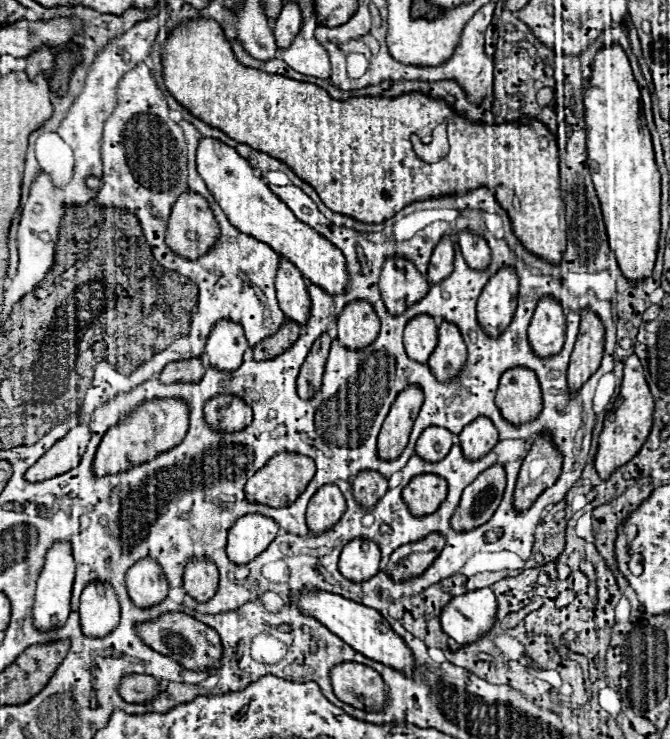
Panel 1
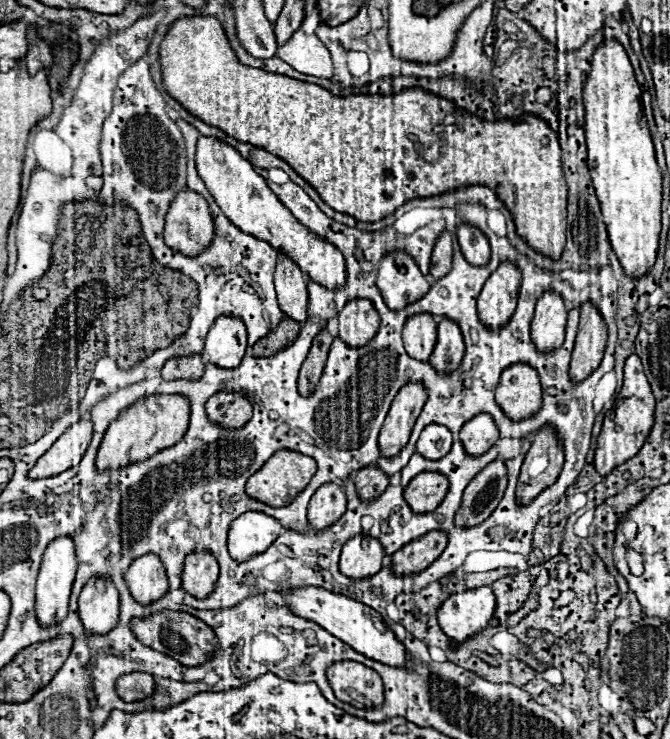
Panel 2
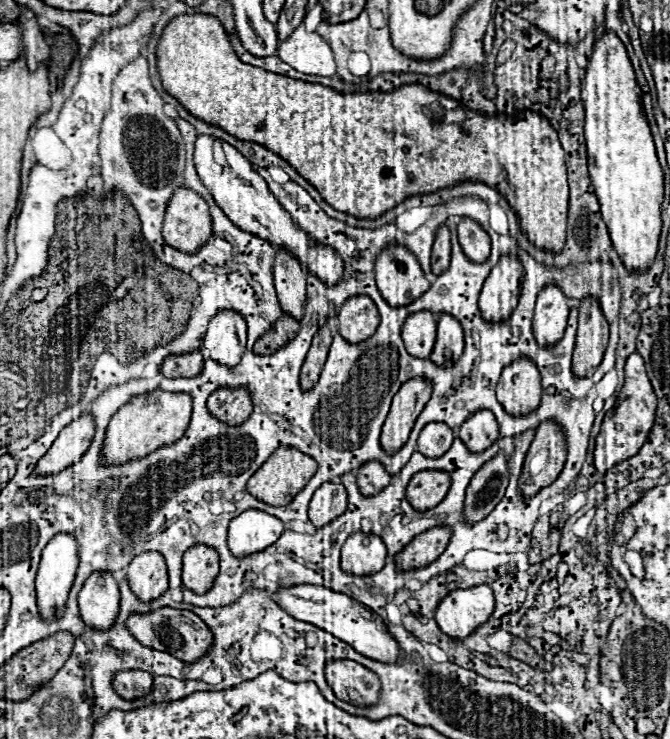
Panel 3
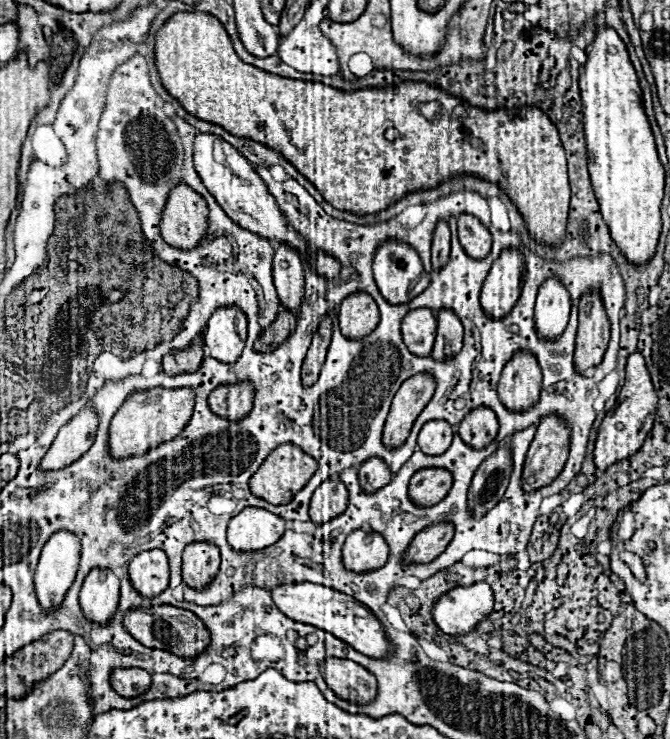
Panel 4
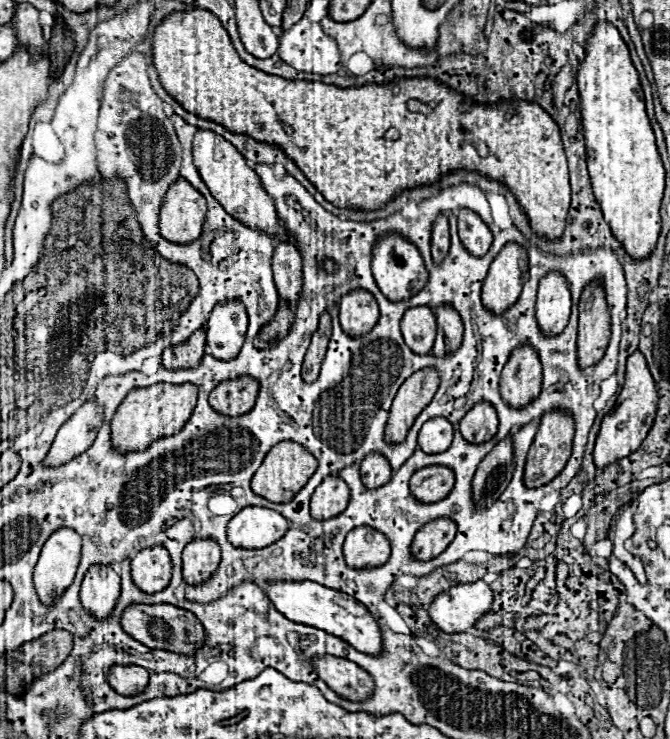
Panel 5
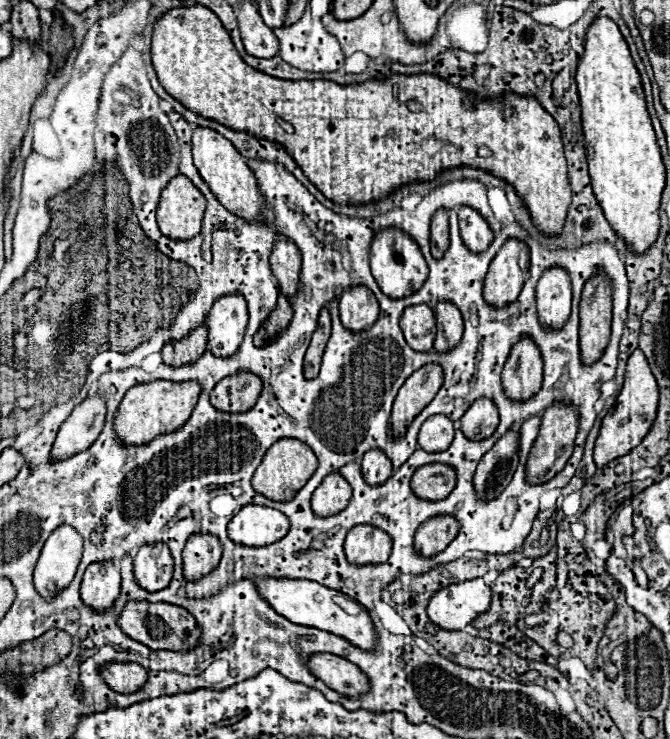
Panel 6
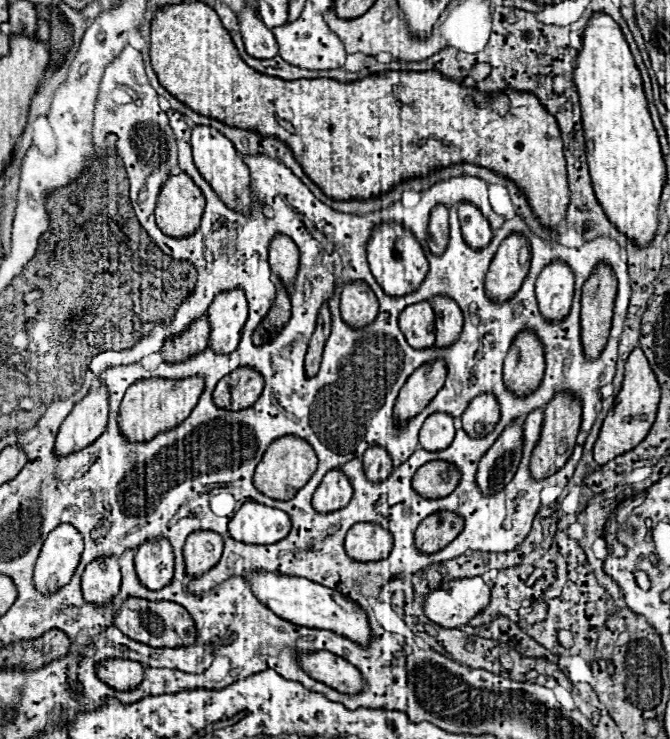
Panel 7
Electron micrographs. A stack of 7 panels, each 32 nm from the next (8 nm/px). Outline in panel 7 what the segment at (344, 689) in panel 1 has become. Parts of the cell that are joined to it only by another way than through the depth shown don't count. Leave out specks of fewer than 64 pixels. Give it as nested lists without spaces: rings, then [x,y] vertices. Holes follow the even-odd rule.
[[[306,652],[298,654],[296,660],[310,678],[324,682],[330,688],[336,688],[338,692],[360,692],[360,688],[364,688],[364,678],[360,676],[360,672],[356,672],[352,664],[340,660],[340,656],[332,652]]]

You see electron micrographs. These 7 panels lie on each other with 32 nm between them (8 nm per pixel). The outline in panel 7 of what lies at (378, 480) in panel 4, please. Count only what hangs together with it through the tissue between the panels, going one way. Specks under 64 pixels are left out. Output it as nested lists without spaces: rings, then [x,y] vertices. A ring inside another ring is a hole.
[[[372,446],[364,452],[364,474],[368,480],[384,480],[392,472],[392,458],[384,446]]]

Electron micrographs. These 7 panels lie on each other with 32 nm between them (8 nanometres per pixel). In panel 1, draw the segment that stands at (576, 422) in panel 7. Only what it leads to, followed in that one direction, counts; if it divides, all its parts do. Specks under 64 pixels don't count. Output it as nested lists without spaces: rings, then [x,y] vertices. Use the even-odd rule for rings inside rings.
[[[538,434],[522,462],[520,476],[514,490],[514,506],[518,510],[530,508],[536,496],[552,486],[562,472],[562,454],[548,434]]]

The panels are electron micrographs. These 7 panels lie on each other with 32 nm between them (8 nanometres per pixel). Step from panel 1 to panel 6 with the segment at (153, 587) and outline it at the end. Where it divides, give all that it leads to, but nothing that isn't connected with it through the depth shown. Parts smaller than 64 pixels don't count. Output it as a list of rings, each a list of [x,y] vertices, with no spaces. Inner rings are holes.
[[[166,542],[146,544],[134,556],[136,582],[148,592],[158,592],[160,588],[166,588],[172,580],[172,572],[174,560]]]

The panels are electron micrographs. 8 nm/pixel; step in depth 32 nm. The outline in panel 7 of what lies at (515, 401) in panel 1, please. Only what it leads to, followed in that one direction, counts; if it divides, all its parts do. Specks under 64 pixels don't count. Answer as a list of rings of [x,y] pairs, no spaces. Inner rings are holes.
[[[522,330],[504,360],[504,382],[516,396],[526,396],[540,386],[544,376],[544,344],[534,330]]]

